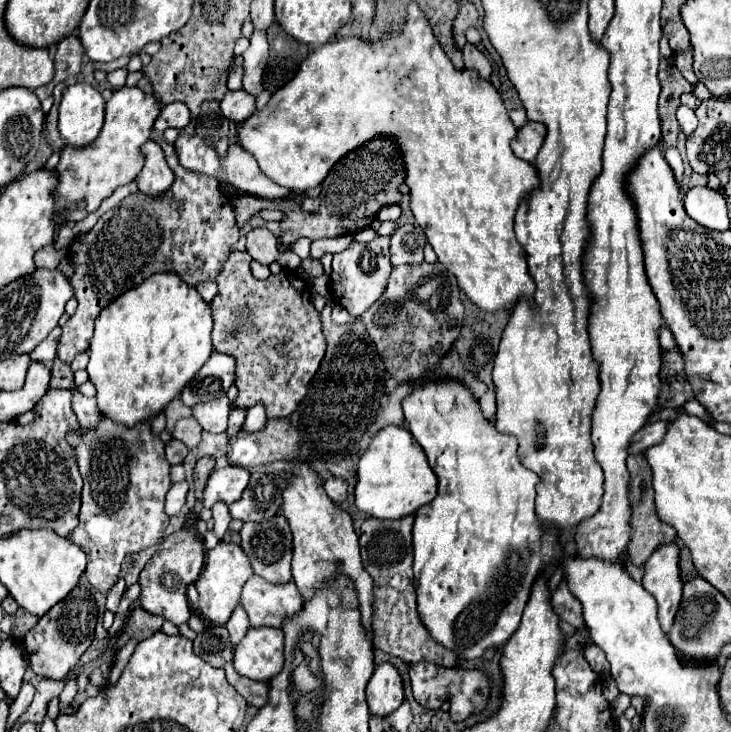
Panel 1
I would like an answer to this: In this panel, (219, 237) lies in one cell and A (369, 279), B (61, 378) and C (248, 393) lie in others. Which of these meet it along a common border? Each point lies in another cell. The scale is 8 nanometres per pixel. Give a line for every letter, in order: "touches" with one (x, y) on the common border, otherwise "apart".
A: apart
B: touches (63, 361)
C: touches (224, 264)

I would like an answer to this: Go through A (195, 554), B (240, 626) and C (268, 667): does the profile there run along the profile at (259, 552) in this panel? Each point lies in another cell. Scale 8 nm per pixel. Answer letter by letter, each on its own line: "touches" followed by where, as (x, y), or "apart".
A: apart
B: apart
C: apart

